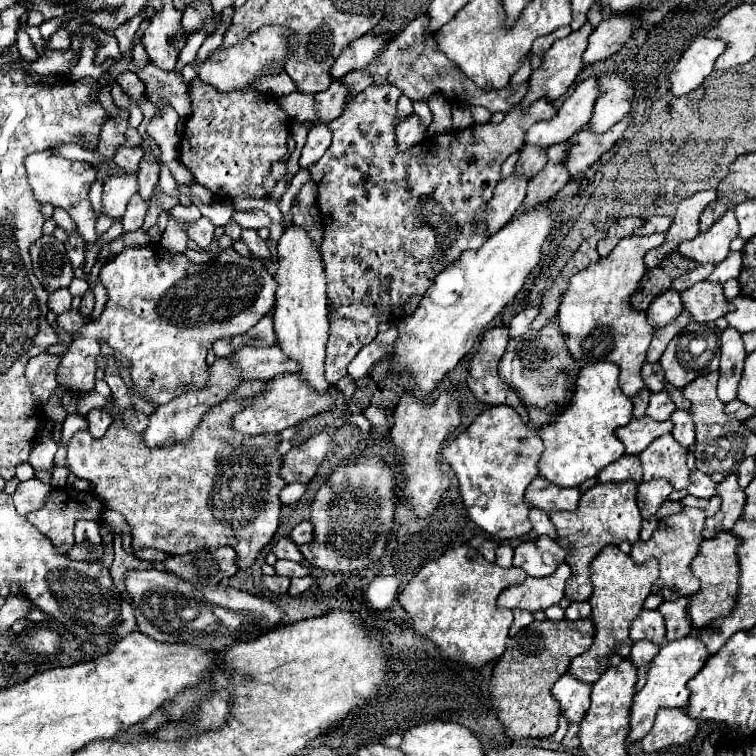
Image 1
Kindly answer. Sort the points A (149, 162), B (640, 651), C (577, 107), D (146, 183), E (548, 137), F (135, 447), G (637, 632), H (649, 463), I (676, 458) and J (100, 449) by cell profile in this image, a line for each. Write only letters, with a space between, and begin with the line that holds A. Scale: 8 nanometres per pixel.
A D
B
C E
F J
G
H I

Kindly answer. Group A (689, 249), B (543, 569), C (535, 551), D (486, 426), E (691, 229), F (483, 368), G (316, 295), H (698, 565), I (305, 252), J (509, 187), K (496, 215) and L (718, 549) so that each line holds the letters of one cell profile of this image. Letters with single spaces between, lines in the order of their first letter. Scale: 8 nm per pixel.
A
B C
D
E
F
G I
H L
J K

